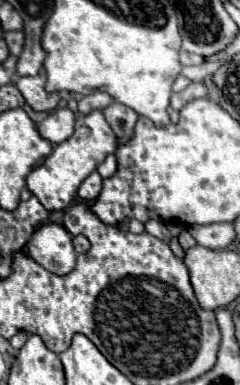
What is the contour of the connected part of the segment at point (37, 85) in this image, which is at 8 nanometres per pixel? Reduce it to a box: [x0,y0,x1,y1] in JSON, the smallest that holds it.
[16,73,60,112]

